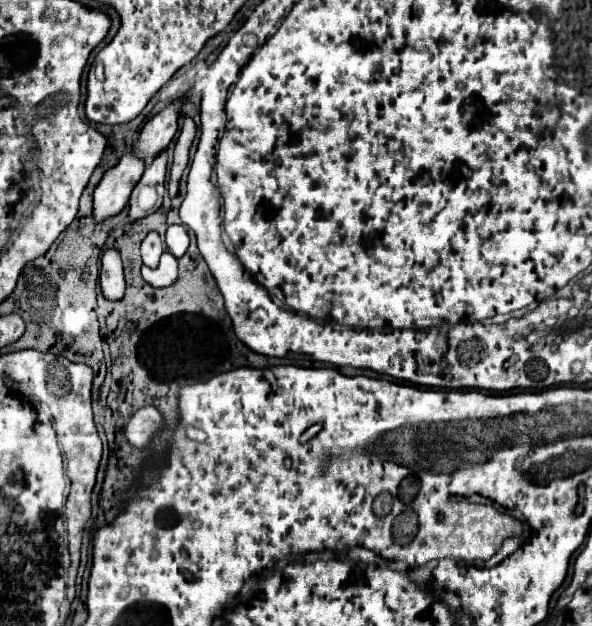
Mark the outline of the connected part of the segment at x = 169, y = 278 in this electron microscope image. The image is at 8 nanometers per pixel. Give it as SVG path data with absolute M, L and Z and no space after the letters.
M165 252L161 256L159 268L153 270L149 266L141 266L141 276L153 288L167 288L169 284L175 284L175 280L177 280L177 258L173 258L169 252Z

